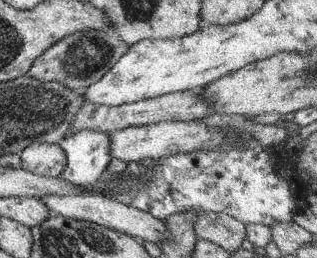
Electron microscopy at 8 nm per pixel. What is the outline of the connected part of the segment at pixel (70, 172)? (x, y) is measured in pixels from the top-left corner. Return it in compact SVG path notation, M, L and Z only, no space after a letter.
M91 129L70 131L59 145L67 159L61 179L79 189L93 189L112 161L109 134Z

